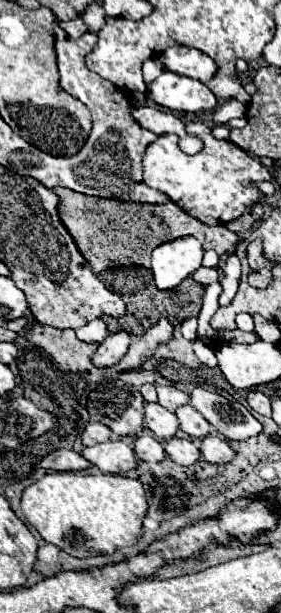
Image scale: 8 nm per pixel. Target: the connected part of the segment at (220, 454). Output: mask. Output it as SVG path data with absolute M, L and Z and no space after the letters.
M215 435L203 437L199 451L207 463L217 463L217 465L223 465L235 457L235 451L227 445L227 441Z

